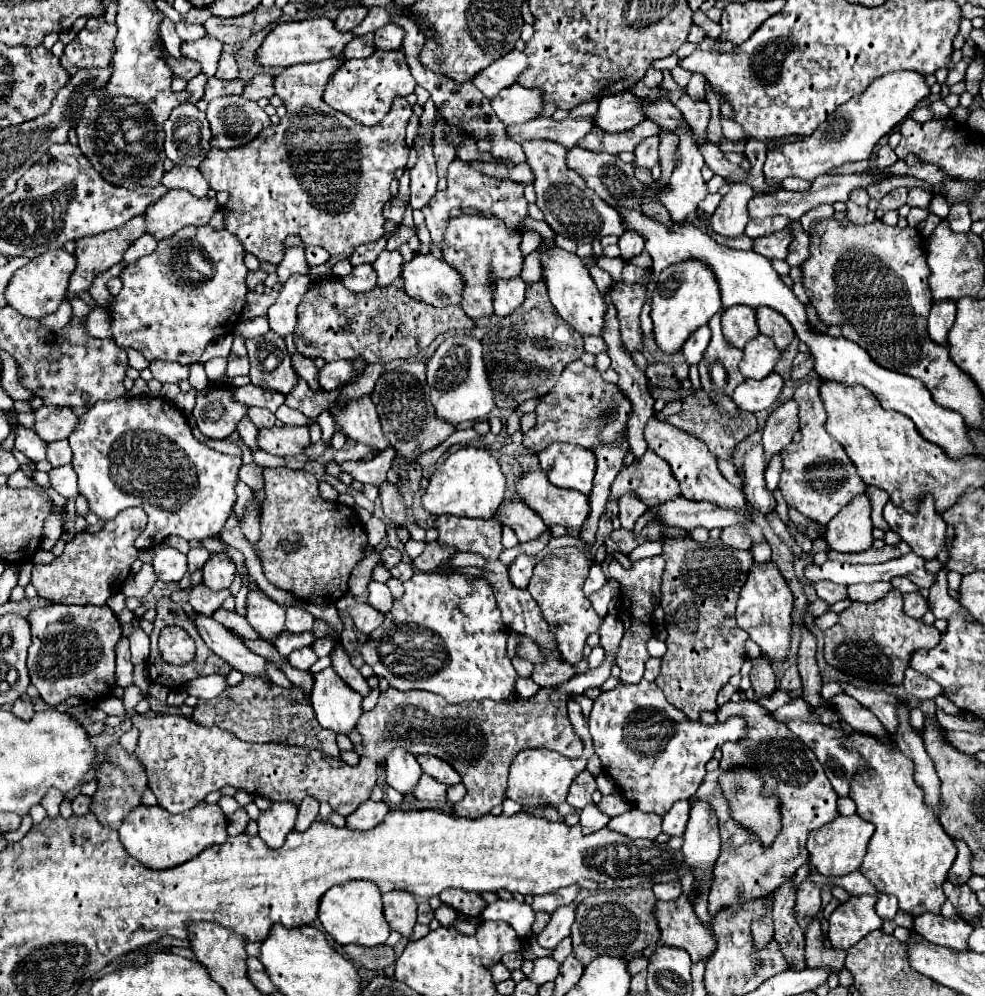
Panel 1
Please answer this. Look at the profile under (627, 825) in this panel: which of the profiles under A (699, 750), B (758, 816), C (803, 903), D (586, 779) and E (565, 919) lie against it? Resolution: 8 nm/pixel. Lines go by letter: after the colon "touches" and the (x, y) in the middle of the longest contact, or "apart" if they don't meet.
A: touches (647, 812)
B: apart
C: apart
D: apart
E: apart

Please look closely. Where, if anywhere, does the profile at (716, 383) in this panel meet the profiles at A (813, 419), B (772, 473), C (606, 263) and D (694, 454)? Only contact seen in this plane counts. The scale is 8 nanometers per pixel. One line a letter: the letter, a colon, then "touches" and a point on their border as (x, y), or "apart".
A: apart
B: apart
C: apart
D: apart

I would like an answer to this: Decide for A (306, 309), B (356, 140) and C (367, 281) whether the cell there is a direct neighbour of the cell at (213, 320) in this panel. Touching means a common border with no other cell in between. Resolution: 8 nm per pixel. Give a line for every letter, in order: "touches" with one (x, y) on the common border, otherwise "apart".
A: apart
B: touches (236, 238)
C: apart

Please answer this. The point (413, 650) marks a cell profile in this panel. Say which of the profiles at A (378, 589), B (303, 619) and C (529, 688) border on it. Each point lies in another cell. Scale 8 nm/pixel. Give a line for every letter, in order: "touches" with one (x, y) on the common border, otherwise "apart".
A: touches (391, 607)
B: apart
C: touches (515, 684)

